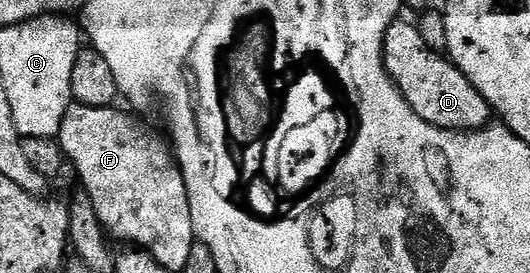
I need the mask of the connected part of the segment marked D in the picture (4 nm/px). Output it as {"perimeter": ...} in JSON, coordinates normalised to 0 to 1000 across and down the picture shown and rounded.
{"perimeter":[[[751,66],[728,110],[725,249],[781,418],[789,418],[789,432],[806,454],[842,484],[894,484],[902,469],[923,465],[926,440],[921,436],[930,436],[932,414],[917,359],[902,344],[879,271],[872,271],[872,256],[864,256],[851,216],[811,187],[783,84],[768,88],[762,66]]]}

